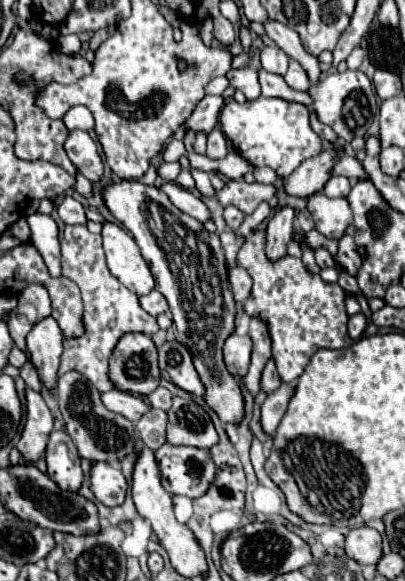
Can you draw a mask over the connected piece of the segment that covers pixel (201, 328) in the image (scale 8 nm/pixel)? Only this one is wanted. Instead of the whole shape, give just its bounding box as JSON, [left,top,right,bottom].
[102,181,244,425]

